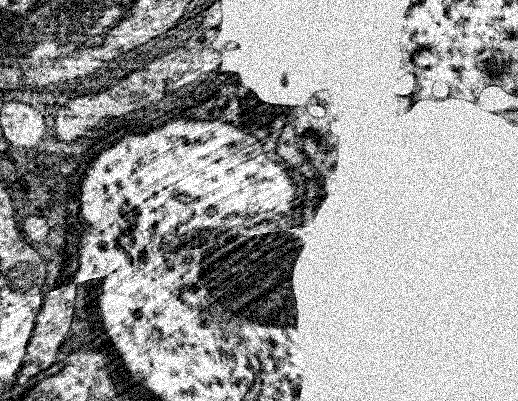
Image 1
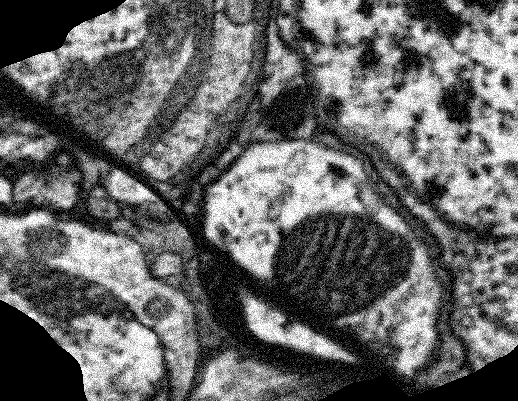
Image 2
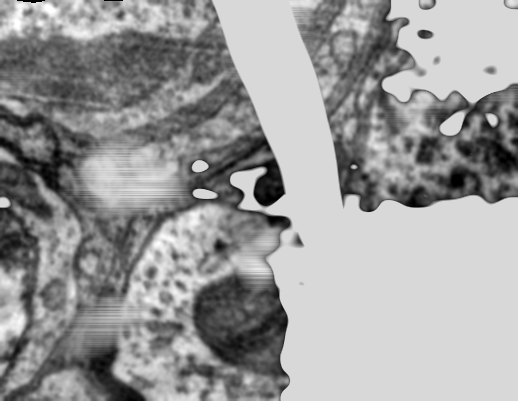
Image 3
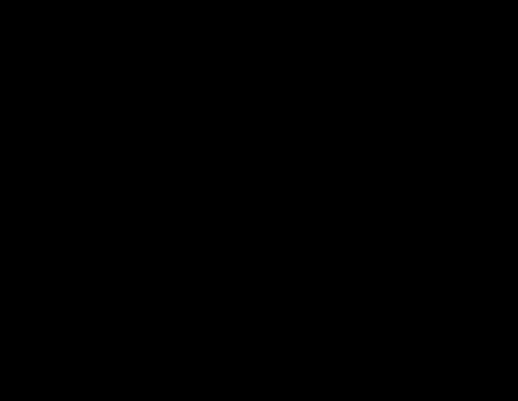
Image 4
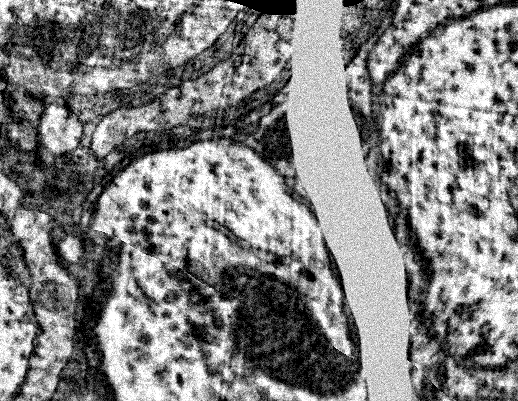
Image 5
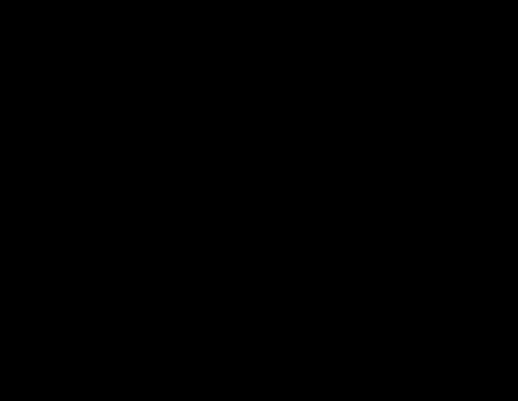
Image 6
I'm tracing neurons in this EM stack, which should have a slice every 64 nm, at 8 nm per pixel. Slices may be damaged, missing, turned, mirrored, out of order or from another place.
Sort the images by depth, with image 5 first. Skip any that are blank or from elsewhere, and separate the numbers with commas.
5, 1, 2, 3

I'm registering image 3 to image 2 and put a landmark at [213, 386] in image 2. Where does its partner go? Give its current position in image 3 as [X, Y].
[44, 400]

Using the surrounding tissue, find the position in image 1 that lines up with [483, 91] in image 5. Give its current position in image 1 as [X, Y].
[459, 48]

